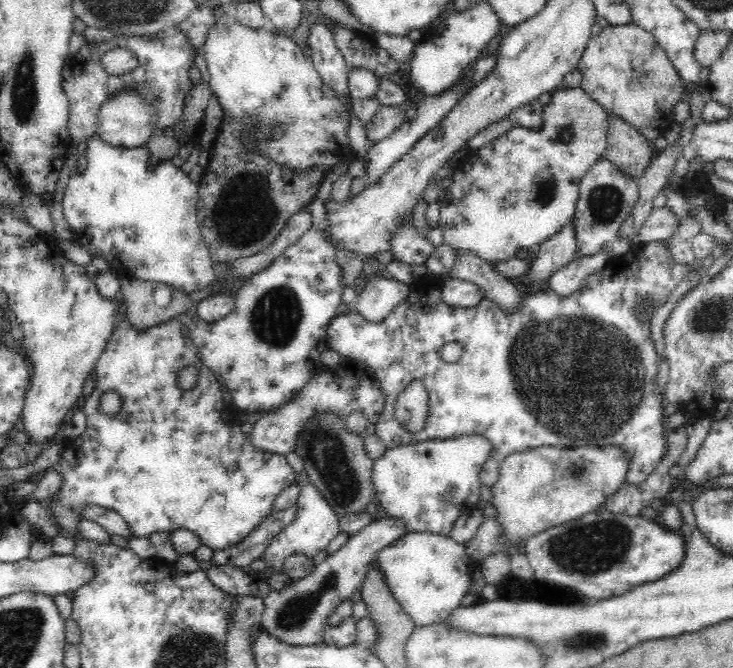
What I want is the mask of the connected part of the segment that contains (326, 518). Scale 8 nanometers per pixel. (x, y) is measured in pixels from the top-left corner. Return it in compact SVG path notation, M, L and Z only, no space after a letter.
M312 483L301 486L299 493L294 520L288 526L282 528L272 538L272 542L264 548L264 552L260 554L260 559L265 562L268 569L272 568L274 570L274 574L283 572L285 558L292 555L304 555L306 559L312 559L322 550L325 550L330 541L341 533L338 529L339 516Z

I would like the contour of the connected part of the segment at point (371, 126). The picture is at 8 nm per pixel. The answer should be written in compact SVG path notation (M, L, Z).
M381 106L380 110L363 125L367 144L376 144L383 138L390 136L407 120L405 110L393 107L384 108Z

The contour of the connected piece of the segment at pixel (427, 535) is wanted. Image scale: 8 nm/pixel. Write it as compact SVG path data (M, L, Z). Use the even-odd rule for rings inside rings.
M426 531L406 533L394 544L379 551L374 559L385 578L388 588L401 604L401 608L411 616L417 627L446 621L453 609L460 608L462 598L470 590L474 573L480 569L480 562L470 560L465 545L456 542L452 536L442 536L442 534L432 534L432 532Z

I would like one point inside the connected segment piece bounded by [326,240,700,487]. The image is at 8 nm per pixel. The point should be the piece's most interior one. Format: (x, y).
(512, 384)

